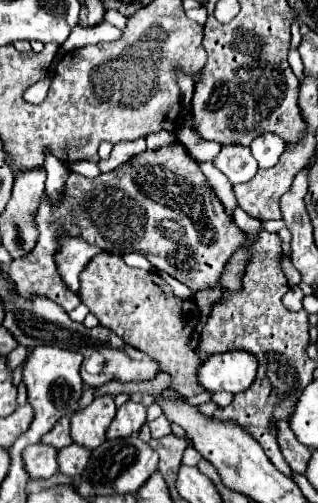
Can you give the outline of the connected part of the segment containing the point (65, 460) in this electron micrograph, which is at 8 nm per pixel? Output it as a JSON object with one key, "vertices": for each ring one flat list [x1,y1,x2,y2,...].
{"vertices":[[70,444,62,450,58,450,60,472,70,478,78,478,88,468,90,454,92,454,92,450,88,450,86,446,80,446,80,444]]}

